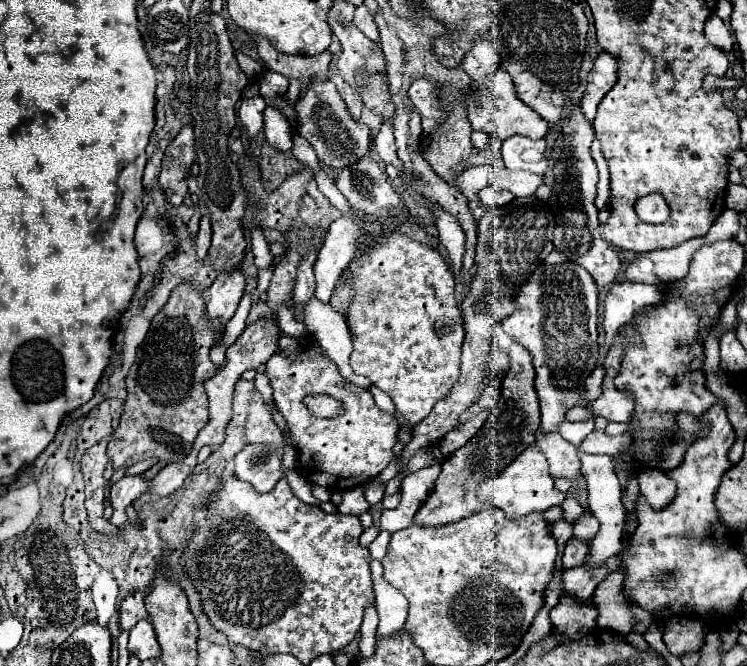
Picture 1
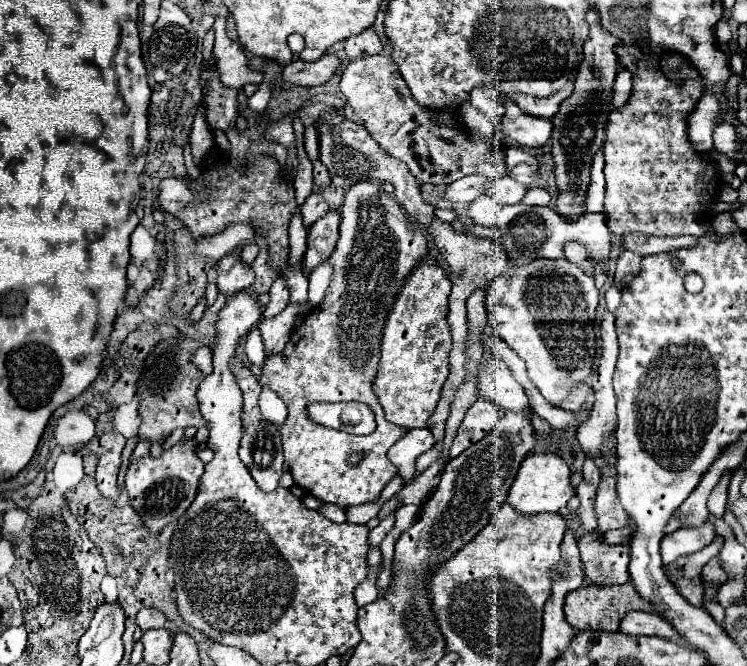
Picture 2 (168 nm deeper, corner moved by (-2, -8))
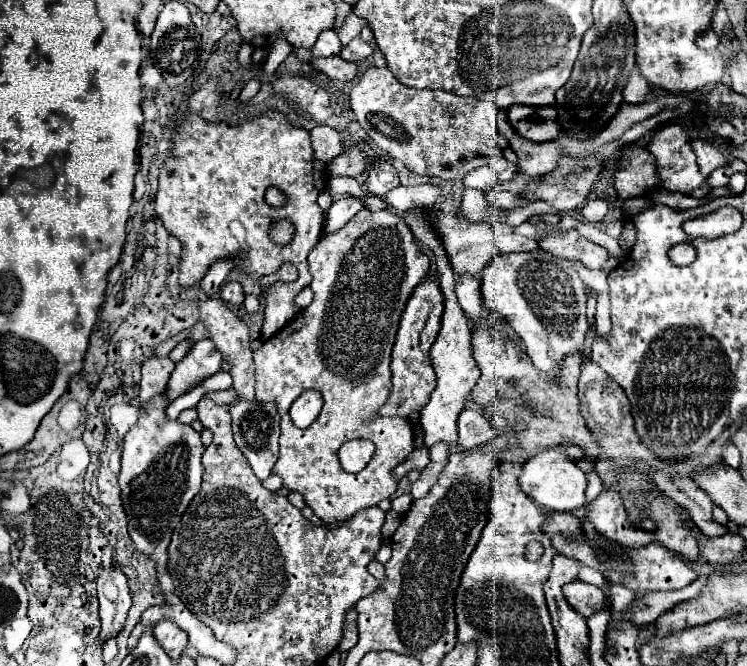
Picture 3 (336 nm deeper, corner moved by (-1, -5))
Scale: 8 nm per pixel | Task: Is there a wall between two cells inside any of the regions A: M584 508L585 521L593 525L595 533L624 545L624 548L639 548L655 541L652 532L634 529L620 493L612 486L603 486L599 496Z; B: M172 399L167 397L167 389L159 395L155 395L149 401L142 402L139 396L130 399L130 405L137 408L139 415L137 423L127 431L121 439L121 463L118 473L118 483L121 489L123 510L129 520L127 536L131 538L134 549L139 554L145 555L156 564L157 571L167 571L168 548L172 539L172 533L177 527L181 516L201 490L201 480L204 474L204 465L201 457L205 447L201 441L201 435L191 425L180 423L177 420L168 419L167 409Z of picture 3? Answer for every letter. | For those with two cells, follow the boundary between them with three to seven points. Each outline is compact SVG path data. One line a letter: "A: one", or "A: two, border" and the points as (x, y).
A: one
B: one

